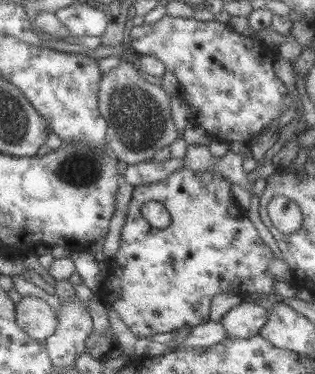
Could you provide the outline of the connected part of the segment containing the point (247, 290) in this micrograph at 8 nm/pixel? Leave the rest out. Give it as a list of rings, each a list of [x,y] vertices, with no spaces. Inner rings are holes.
[[[181,168],[166,180],[134,188],[132,201],[121,230],[119,250],[107,259],[108,273],[97,292],[104,305],[115,309],[121,320],[136,337],[171,333],[188,325],[194,328],[209,321],[212,298],[221,293],[234,295],[276,295],[276,277],[269,272],[268,263],[274,259],[270,247],[260,238],[247,210],[236,201],[231,183],[216,172]],[[150,201],[158,201],[171,215],[168,227],[152,227],[141,209]]]

